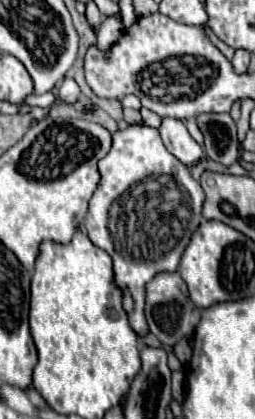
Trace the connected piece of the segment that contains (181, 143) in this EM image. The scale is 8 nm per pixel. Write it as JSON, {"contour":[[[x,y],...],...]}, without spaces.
{"contour":[[[163,118],[161,126],[159,126],[159,132],[161,132],[161,138],[163,138],[167,150],[173,156],[177,156],[183,164],[195,166],[199,162],[199,158],[203,156],[201,146],[191,138],[183,120]]]}

